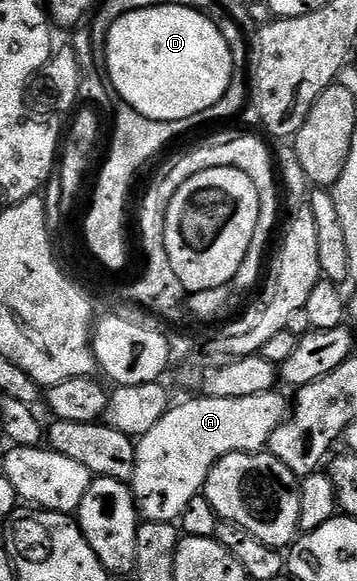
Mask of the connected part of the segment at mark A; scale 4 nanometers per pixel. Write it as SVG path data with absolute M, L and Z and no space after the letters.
M279 392L263 393L262 395L246 395L246 399L218 399L217 397L193 396L193 401L184 401L181 405L173 404L136 441L136 458L132 471L130 488L136 500L137 514L144 521L179 522L182 511L190 499L201 496L208 472L231 453L254 453L267 446L268 439L286 416L286 401L279 397Z

